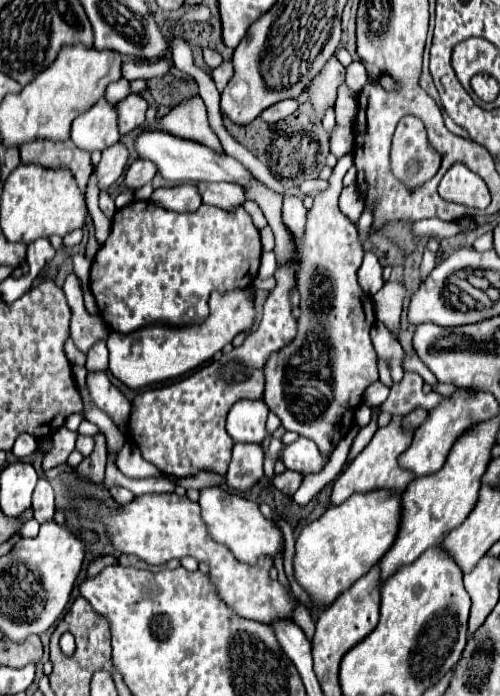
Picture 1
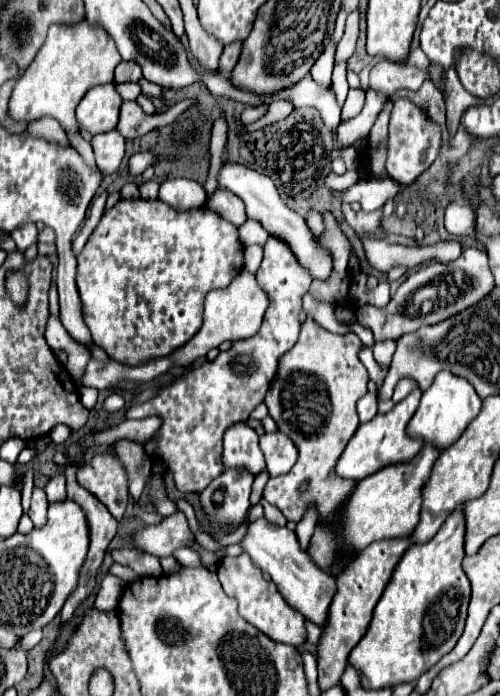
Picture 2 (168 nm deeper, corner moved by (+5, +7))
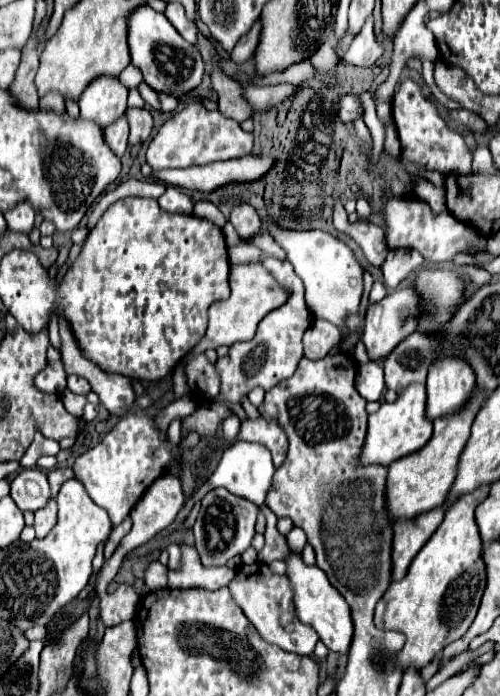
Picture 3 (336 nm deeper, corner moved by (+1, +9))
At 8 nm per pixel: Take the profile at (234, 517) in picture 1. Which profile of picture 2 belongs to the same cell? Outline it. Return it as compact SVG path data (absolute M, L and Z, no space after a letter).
M267 519L245 521L245 525L247 525L247 533L239 543L241 549L251 555L251 561L261 571L267 571L271 575L271 579L275 581L275 585L279 587L283 597L287 597L287 603L293 609L303 613L303 617L307 617L309 621L313 621L317 625L323 625L323 621L327 617L329 603L331 603L331 599L333 599L333 595L337 591L335 577L327 575L325 571L321 571L311 561L307 551L303 551L299 541L295 539L295 531L291 531L287 527L273 525Z

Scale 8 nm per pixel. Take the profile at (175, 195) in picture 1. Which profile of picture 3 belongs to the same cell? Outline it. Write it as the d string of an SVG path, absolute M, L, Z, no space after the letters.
M167 187L167 191L159 197L159 207L169 213L183 213L183 215L193 213L193 201L189 199L189 195L175 187Z

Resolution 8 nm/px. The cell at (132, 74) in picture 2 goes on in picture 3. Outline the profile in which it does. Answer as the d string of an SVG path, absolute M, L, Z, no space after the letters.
M127 65L123 71L121 71L121 75L119 75L119 81L127 87L127 89L135 89L143 79L141 79L141 73L139 73L139 69L135 69L133 65Z

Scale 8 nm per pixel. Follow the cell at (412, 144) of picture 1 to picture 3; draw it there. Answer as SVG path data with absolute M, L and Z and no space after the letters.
M407 79L399 85L393 97L393 121L401 139L401 155L425 169L447 173L471 173L471 151L463 137L447 127L433 101L425 97L421 87Z

